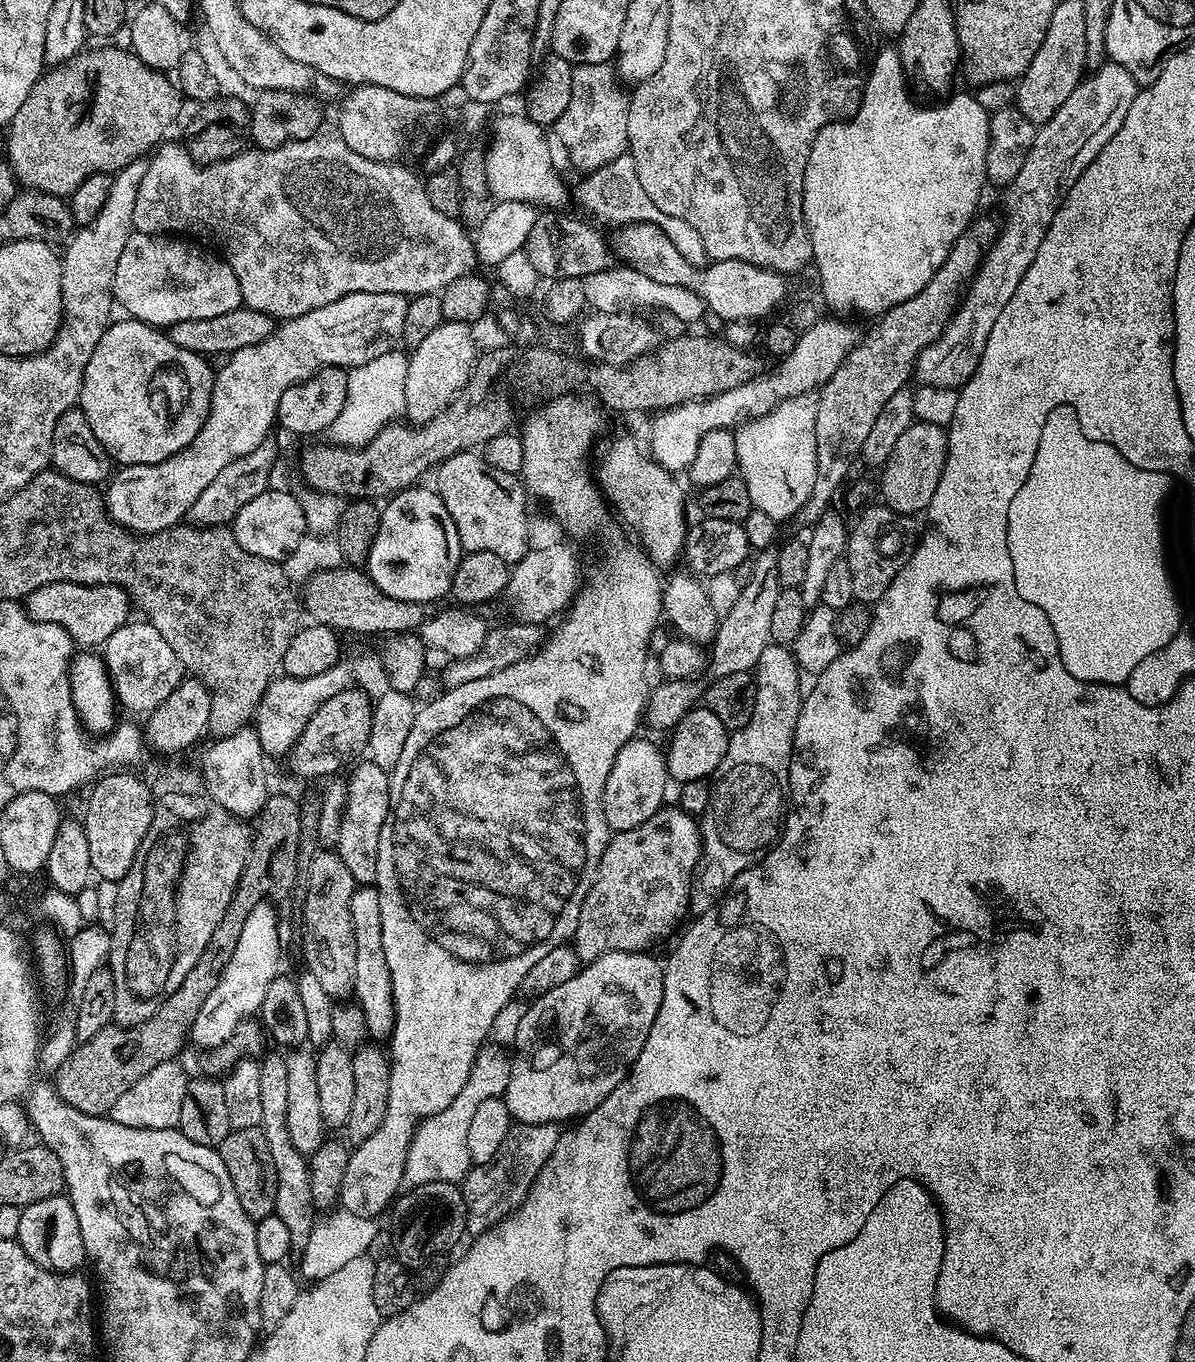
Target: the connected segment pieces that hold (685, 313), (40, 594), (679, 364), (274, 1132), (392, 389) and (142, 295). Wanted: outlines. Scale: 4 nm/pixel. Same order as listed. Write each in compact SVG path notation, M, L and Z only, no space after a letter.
M624 264L607 268L606 271L586 275L582 278L582 282L585 305L593 311L626 314L630 311L639 312L638 310L642 308L654 308L664 310L686 324L696 322L703 314L706 314L703 300L692 290L682 286L655 282L655 280Z
M63 580L38 586L38 590L26 598L26 607L31 620L54 622L62 626L66 634L70 634L72 640L80 646L103 646L114 630L130 620L128 594L118 584L75 584Z
M676 336L663 344L664 341L648 355L627 366L597 363L588 376L589 386L596 391L595 399L612 412L655 414L688 400L702 400L734 390L734 386L742 386L765 371L758 357L747 356L740 349L708 336Z
M284 1056L263 1057L260 1060L258 1074L260 1101L262 1101L262 1122L260 1127L266 1134L266 1142L270 1146L270 1158L274 1158L276 1167L276 1211L275 1215L282 1218L282 1223L290 1230L290 1242L293 1249L299 1250L306 1246L306 1238L310 1238L314 1223L314 1209L310 1194L310 1174L308 1162L303 1153L290 1142L286 1130L286 1098L288 1097L286 1083L286 1062Z
M400 350L387 352L382 358L374 358L374 362L351 369L342 414L334 418L330 429L331 443L343 444L345 448L361 448L363 444L369 444L386 425L393 423L404 411L407 369L408 356Z
M133 231L114 270L112 295L115 303L119 307L121 304L131 319L153 326L171 326L194 318L214 318L217 314L227 314L229 310L241 307L240 287L238 278L234 278L234 270L230 270L230 266L219 255L211 256L203 250L208 251L184 238L173 238L168 234L151 236Z

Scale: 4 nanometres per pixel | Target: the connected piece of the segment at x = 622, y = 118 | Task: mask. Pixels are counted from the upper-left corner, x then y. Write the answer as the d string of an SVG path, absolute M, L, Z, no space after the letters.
M611 63L606 64L581 64L572 69L572 90L568 97L568 105L564 112L556 119L554 131L560 139L562 147L568 151L568 160L580 171L580 174L593 172L601 168L618 156L625 155L628 149L626 96L620 93L622 87L617 71Z

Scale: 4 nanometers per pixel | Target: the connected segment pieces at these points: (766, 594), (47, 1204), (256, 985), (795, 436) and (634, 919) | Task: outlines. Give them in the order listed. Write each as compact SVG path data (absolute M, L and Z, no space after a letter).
M771 546L757 551L752 564L751 581L740 588L730 614L719 617L716 636L710 643L710 672L712 668L713 677L752 672L764 651L770 647L772 611L775 603L778 602L778 594L782 590L778 578L776 548Z
M64 1194L20 1209L15 1241L22 1246L22 1250L26 1250L30 1259L38 1262L38 1266L49 1268L52 1272L76 1272L79 1264L86 1260L78 1214L74 1214L74 1206Z
M265 902L254 906L246 918L246 926L242 926L242 934L238 934L238 946L234 946L234 954L230 954L230 962L222 970L222 978L214 990L210 990L210 998L202 1002L202 1008L198 1010L198 1016L192 1023L190 1040L203 1050L221 1048L228 1039L236 1033L236 1027L245 1023L249 1018L255 1017L262 1006L262 998L266 998L266 986L278 975L276 966L280 962L280 928L276 925L276 912L271 903Z
M805 394L792 396L784 400L774 410L754 420L746 420L735 429L736 466L738 475L744 481L746 490L750 490L753 509L770 514L778 522L784 522L791 516L800 516L804 504L814 490L816 477L816 455L814 454L814 418L816 417L816 396Z
M672 806L661 807L659 812L656 812L646 822L642 822L642 826L634 826L625 832L615 833L609 839L606 850L602 854L602 858L596 867L596 877L592 880L590 890L586 894L586 898L582 902L582 910L578 914L578 922L576 923L576 931L574 933L574 947L576 957L582 962L589 960L597 960L600 956L605 956L608 952L644 952L647 949L647 944L651 940L660 940L663 936L668 936L672 932L672 927L676 924L676 919L683 914L684 908L689 907L688 891L692 889L692 871L696 868L696 863L700 857L700 846L702 843L702 831L698 825L697 817L692 816L688 812L683 812L680 807Z

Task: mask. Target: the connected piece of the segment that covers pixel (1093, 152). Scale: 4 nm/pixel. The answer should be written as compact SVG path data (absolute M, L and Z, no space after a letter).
M1106 62L1085 75L1074 94L1058 106L1058 114L1050 122L1037 127L1034 146L1030 146L1018 178L1003 193L1004 216L999 236L985 251L980 268L967 285L960 307L953 312L943 334L933 344L926 345L916 360L914 376L920 384L959 390L976 373L986 338L990 338L990 330L994 330L994 322L998 322L998 314L1002 314L1006 302L1014 298L1022 274L1030 270L1030 262L1034 262L1034 254L1038 254L1038 246L1042 246L1042 238L1046 238L1046 230L1060 203L1070 186L1082 178L1082 170L1098 158L1102 146L1118 134L1137 91L1136 80L1125 68Z

